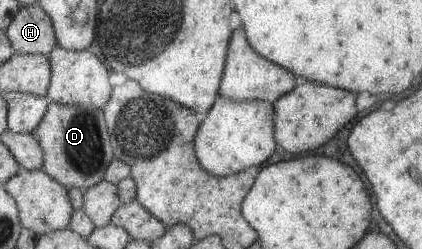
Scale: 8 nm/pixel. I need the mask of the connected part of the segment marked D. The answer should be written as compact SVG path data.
M55 45L49 52L48 59L50 76L45 96L49 103L44 116L31 132L34 140L40 145L43 154L43 163L40 169L66 190L77 188L84 192L87 188L103 180L106 167L113 159L113 150L109 143L109 134L104 124L101 109L108 102L111 95L107 66L87 49L69 51L58 45Z

